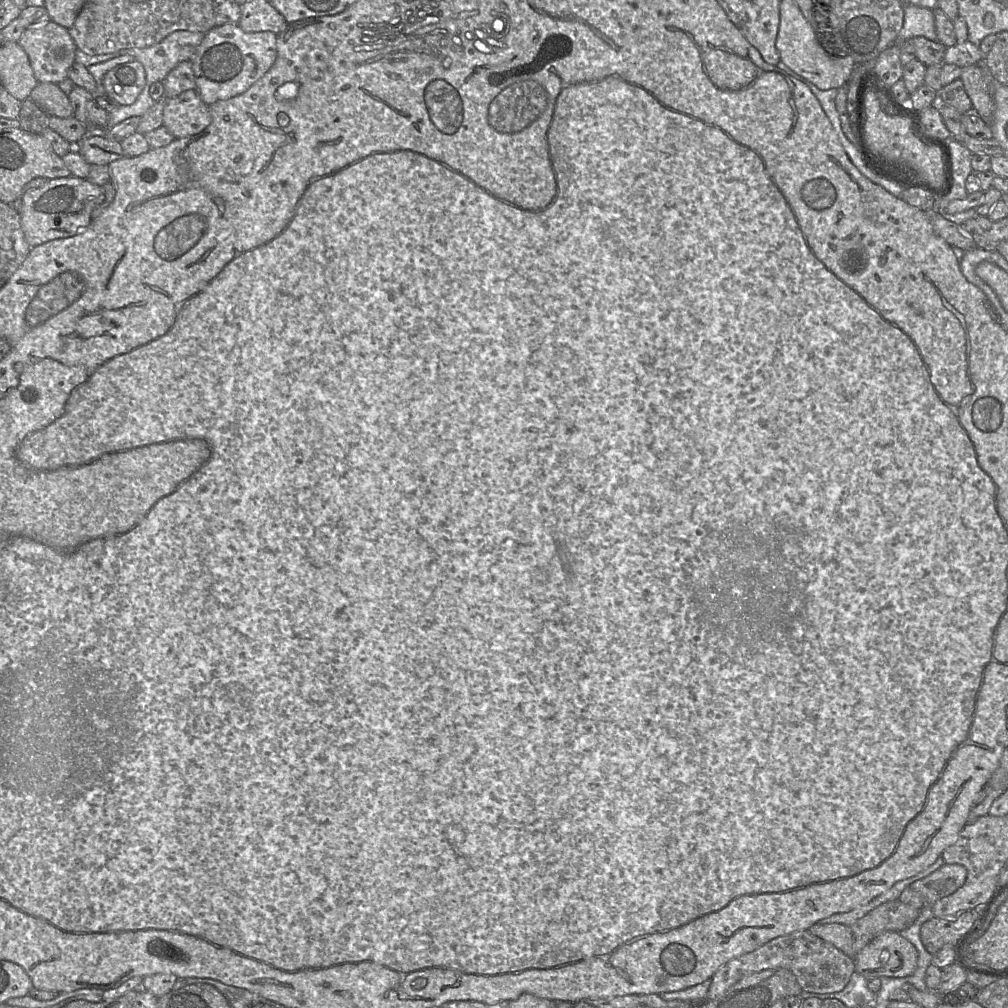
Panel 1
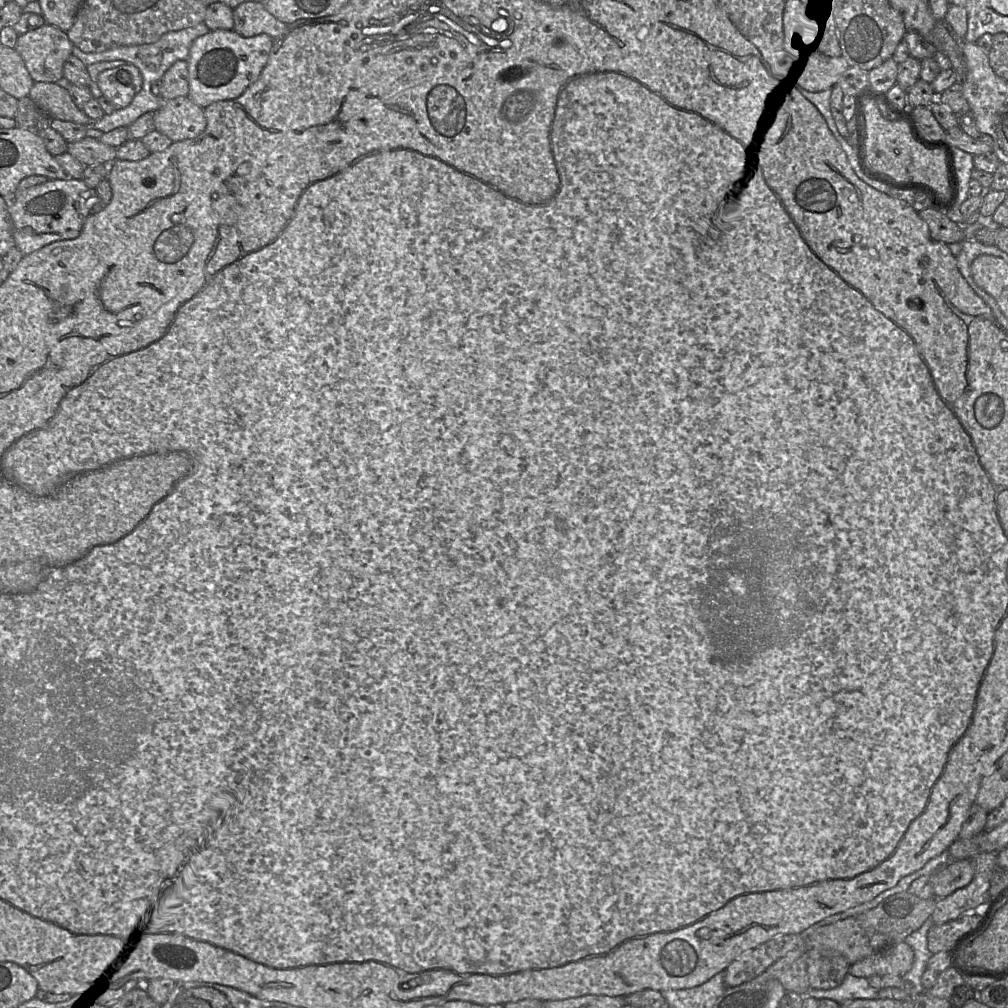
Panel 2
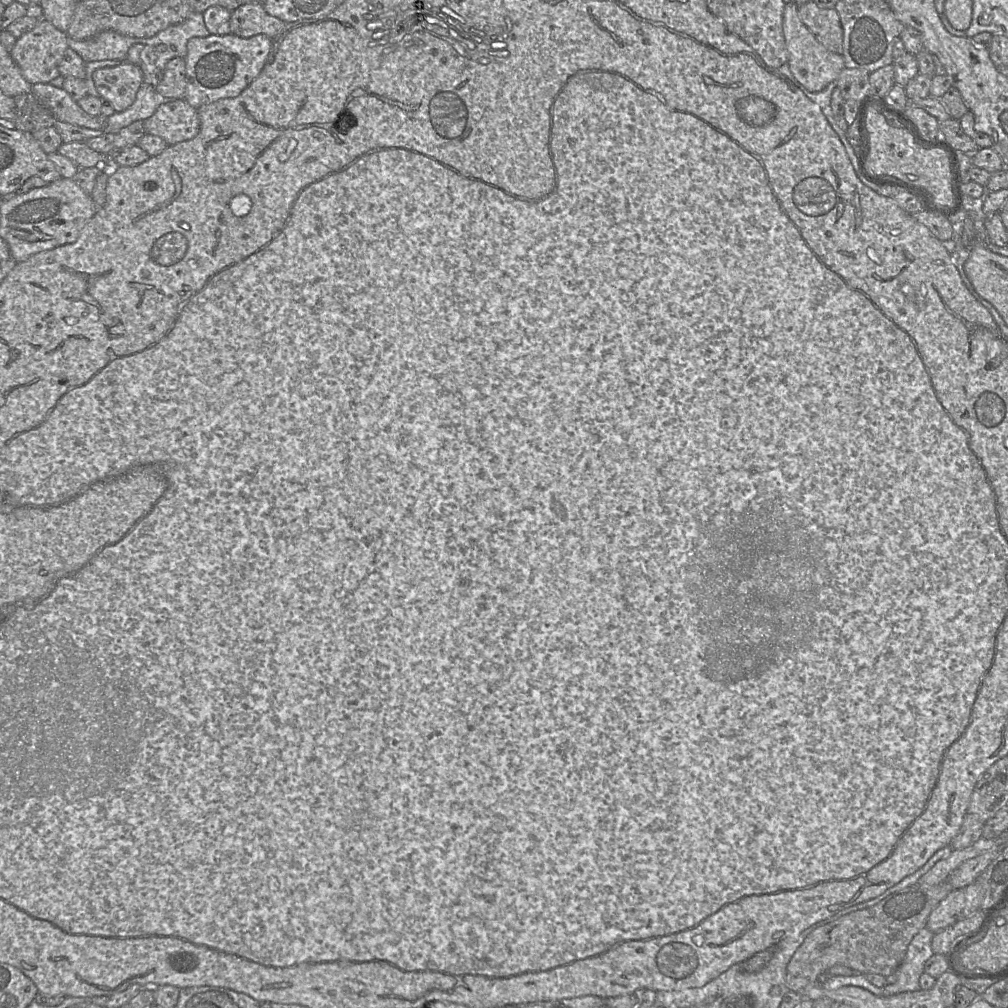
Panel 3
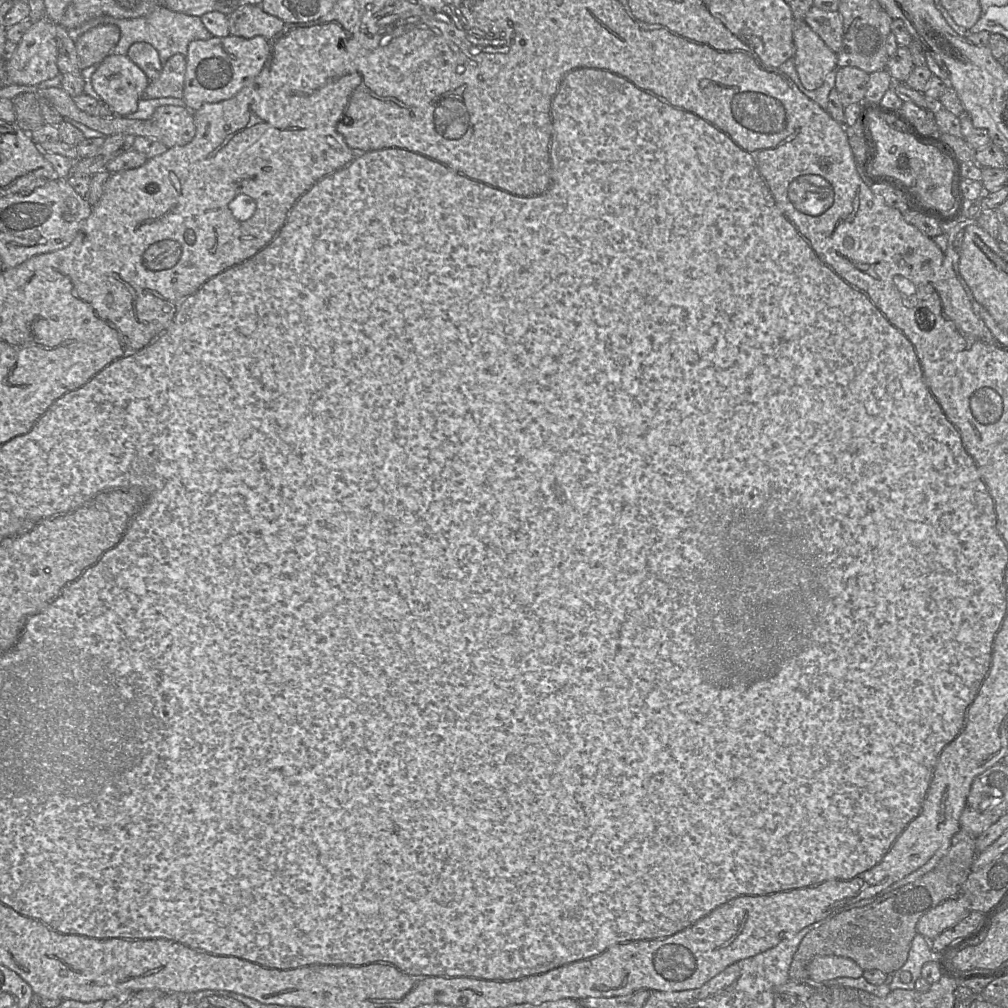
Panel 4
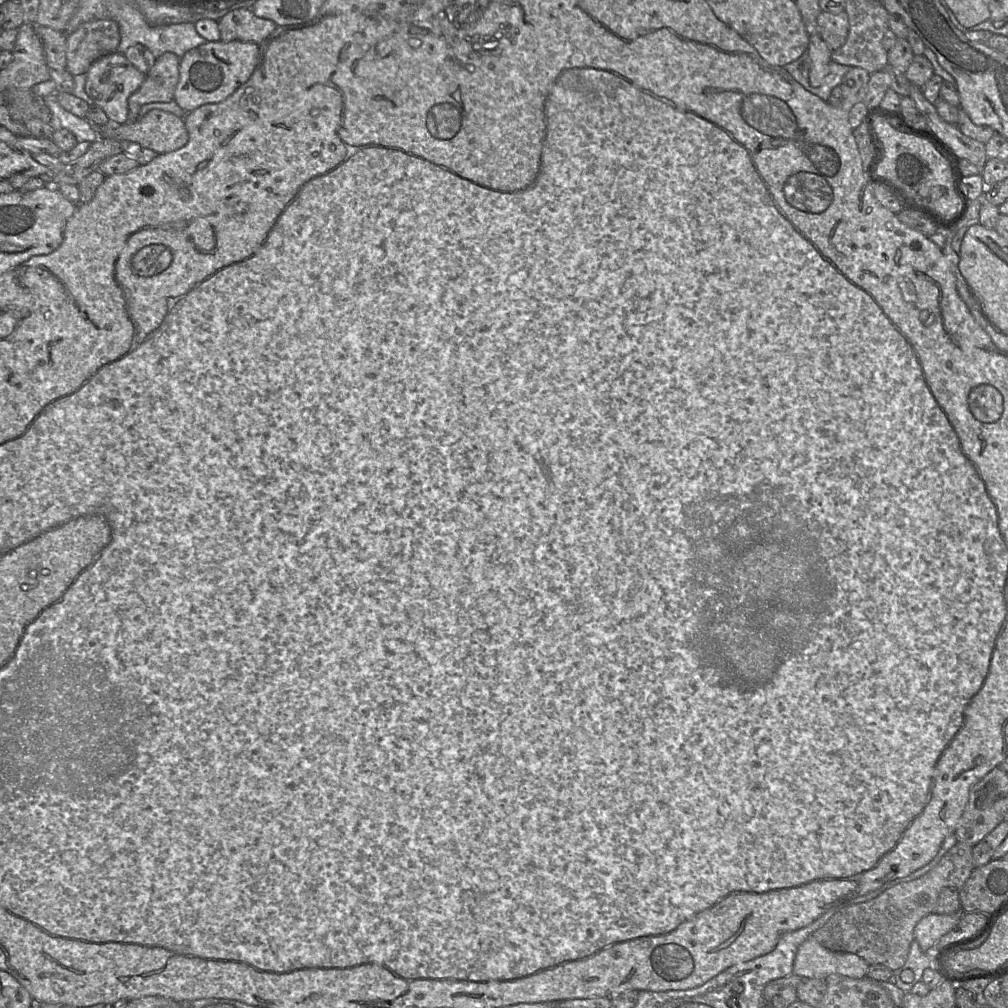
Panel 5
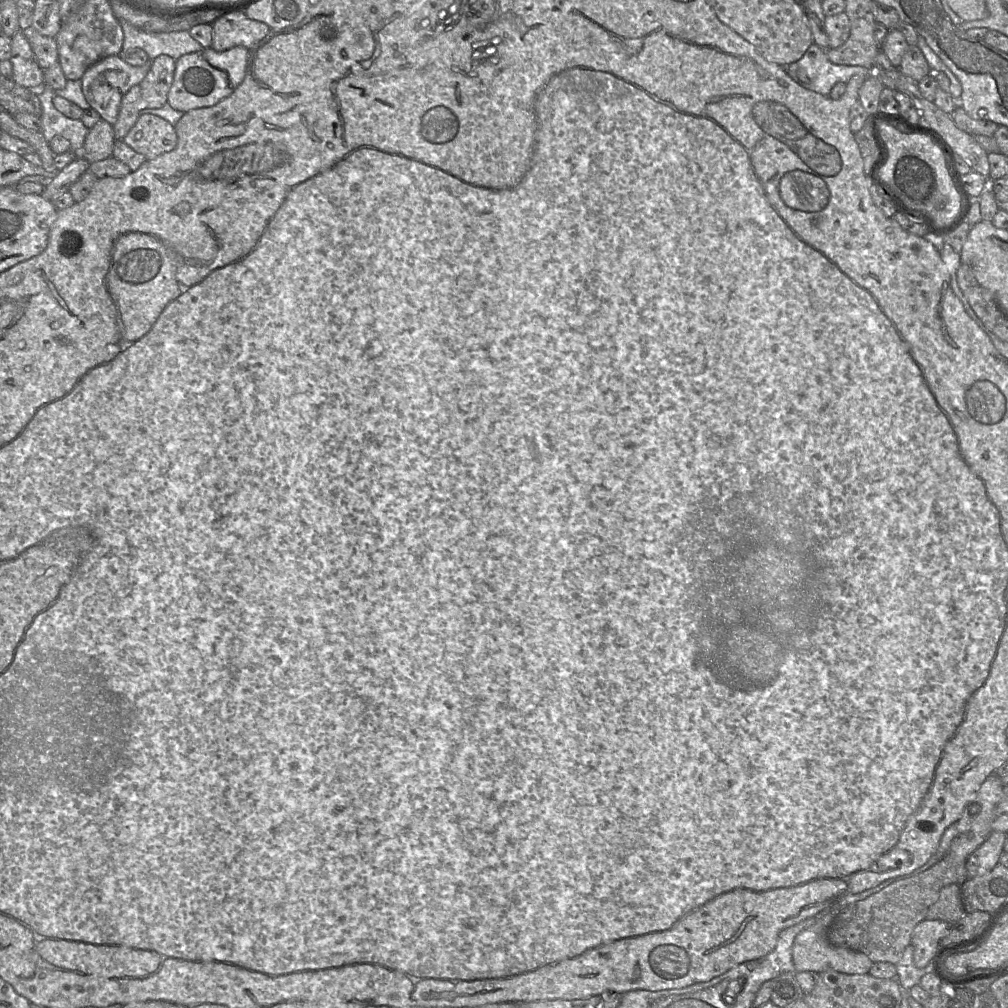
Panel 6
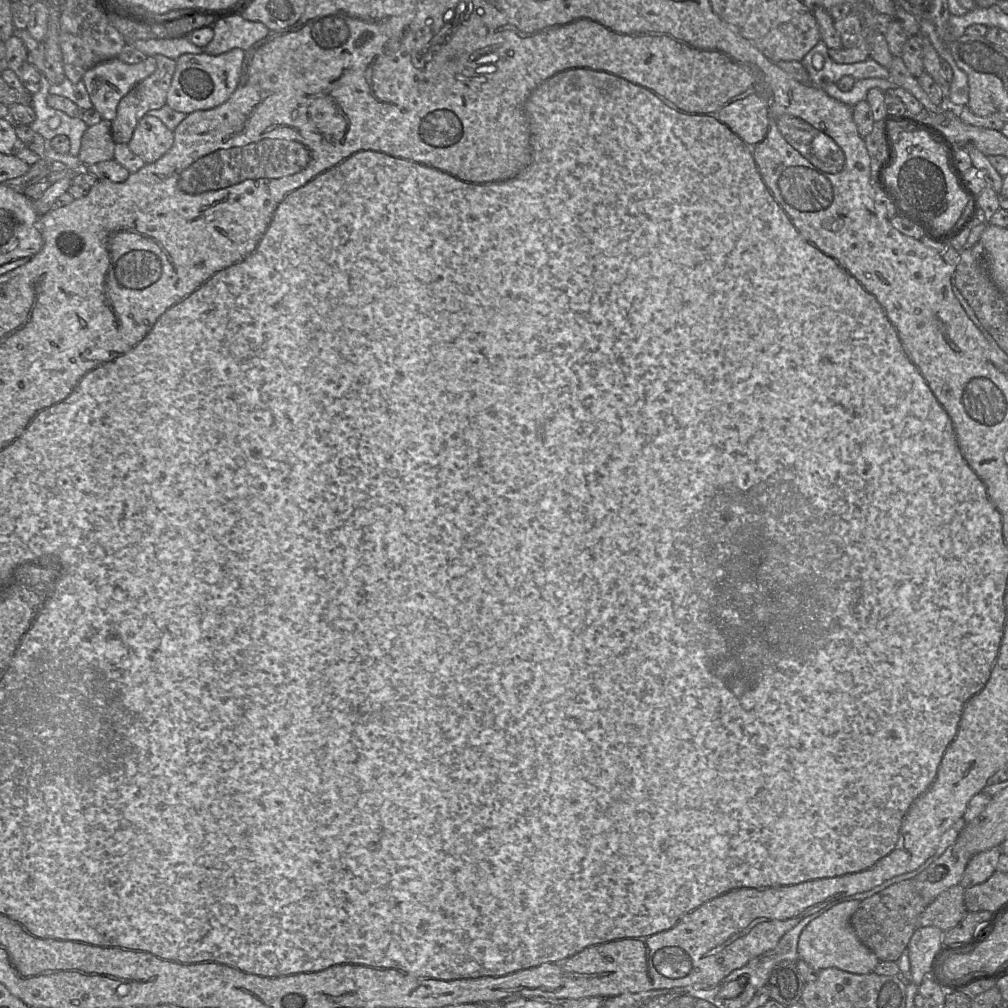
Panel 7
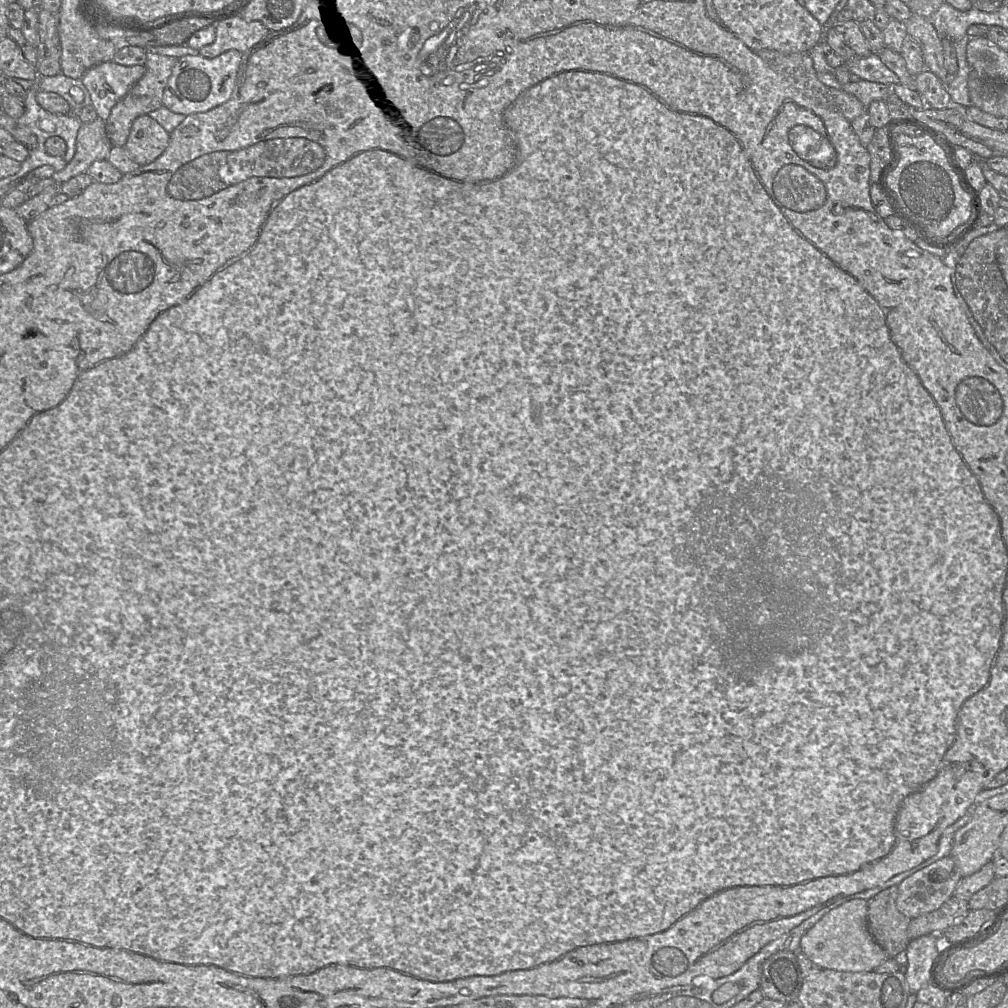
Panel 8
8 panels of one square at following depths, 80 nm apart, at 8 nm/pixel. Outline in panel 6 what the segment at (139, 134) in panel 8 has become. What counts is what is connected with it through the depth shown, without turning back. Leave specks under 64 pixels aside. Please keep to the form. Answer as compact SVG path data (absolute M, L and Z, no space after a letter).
M141 114L122 141L147 160L152 160L175 149L178 137L175 127L165 119Z

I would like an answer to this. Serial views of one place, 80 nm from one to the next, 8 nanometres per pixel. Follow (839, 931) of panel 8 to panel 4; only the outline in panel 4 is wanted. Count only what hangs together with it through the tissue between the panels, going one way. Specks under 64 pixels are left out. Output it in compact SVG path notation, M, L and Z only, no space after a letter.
M815 956L808 965L810 979L826 982L838 977L859 978L864 970L853 960L840 956Z

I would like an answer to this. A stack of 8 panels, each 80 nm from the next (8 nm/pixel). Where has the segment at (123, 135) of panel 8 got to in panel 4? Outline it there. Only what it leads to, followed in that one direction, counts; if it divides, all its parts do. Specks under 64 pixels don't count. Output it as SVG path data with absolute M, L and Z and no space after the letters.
M174 54L163 65L160 76L155 80L149 81L149 85L141 98L182 98L185 71L186 57L182 54Z

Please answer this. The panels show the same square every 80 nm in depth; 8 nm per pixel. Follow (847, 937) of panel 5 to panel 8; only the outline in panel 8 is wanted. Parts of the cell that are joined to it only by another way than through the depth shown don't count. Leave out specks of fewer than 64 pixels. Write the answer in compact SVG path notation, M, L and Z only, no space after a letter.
M894 885L867 901L868 930L889 958L895 958L900 952L906 951L910 942L907 929L911 919L898 910L897 897L898 885Z

